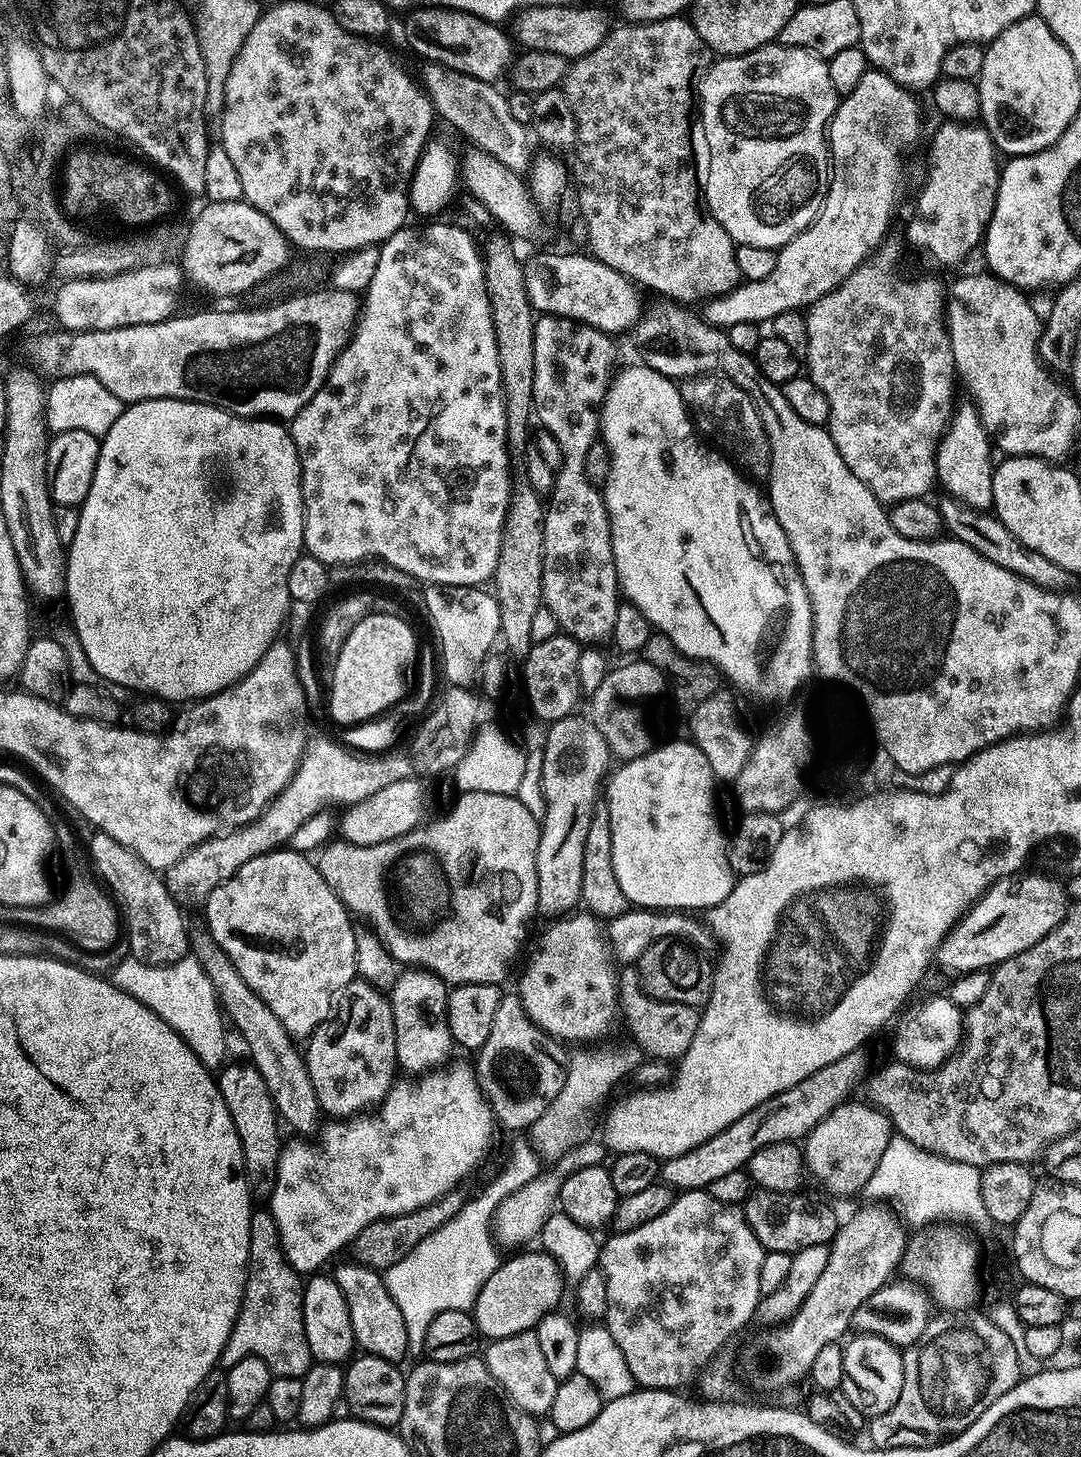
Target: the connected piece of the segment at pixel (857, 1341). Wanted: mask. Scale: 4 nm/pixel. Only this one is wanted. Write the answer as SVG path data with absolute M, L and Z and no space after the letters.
M853 1335L849 1344L843 1345L844 1357L842 1370L844 1377L839 1391L864 1415L864 1418L886 1414L898 1402L898 1394L902 1394L902 1378L904 1377L904 1357L901 1349L895 1348L884 1338L877 1336Z

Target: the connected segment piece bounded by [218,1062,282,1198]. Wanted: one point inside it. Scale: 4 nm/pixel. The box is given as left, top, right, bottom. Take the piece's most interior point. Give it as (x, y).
(255, 1117)

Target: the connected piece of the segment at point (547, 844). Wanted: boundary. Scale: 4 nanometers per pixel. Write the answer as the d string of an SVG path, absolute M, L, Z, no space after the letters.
M573 714L553 720L547 725L548 737L542 741L544 760L541 768L541 782L545 798L545 816L540 826L538 842L538 902L537 909L545 912L548 918L560 918L571 913L575 904L581 903L582 894L582 850L586 850L586 834L590 830L592 815L596 813L598 801L602 796L602 785L609 775L608 760L610 753L606 746L606 738L598 734L598 726L587 715Z

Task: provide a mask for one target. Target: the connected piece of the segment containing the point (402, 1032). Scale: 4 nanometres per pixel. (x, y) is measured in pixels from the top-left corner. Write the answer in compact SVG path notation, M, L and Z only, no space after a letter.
M427 970L401 971L398 982L390 989L394 1034L396 1035L396 1063L408 1074L422 1074L443 1065L454 1049L448 1025L449 985Z

